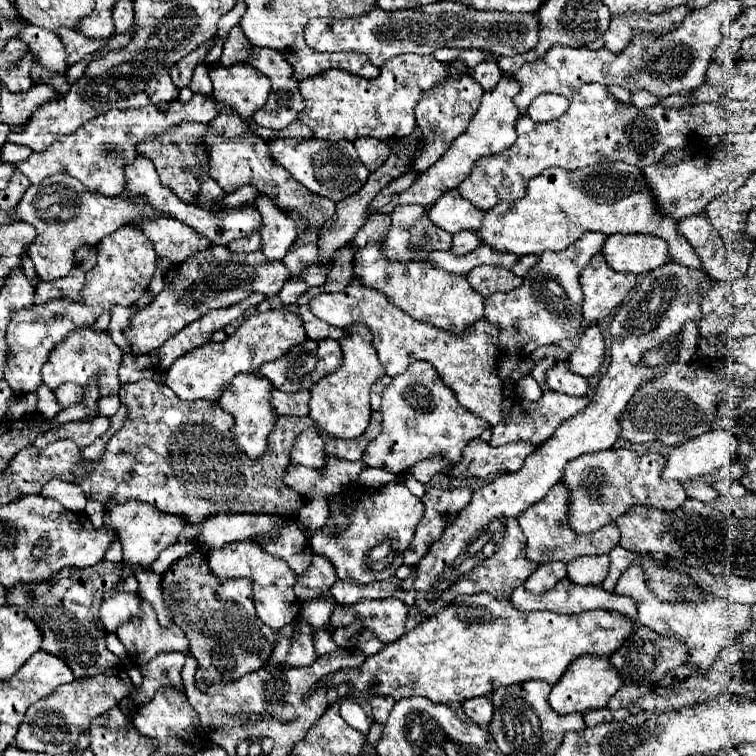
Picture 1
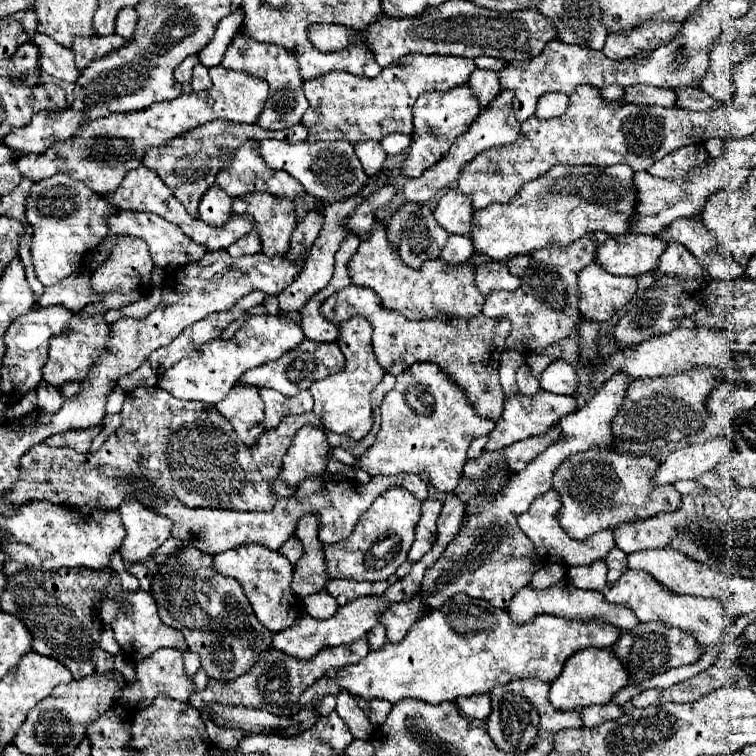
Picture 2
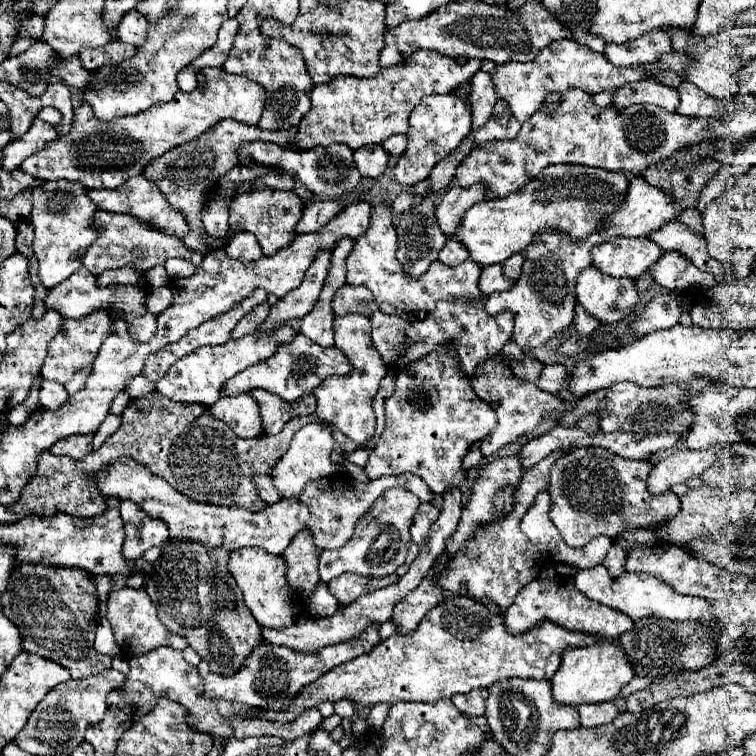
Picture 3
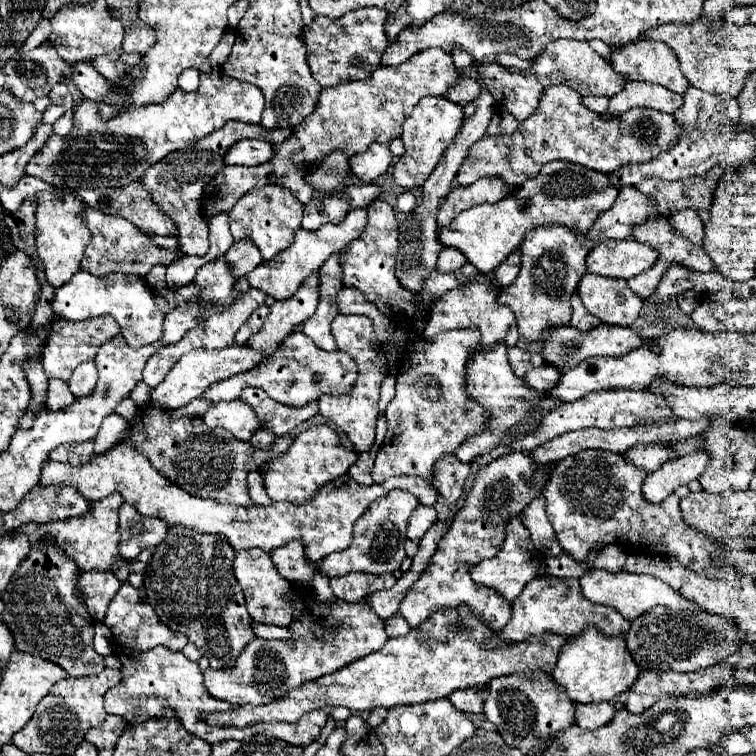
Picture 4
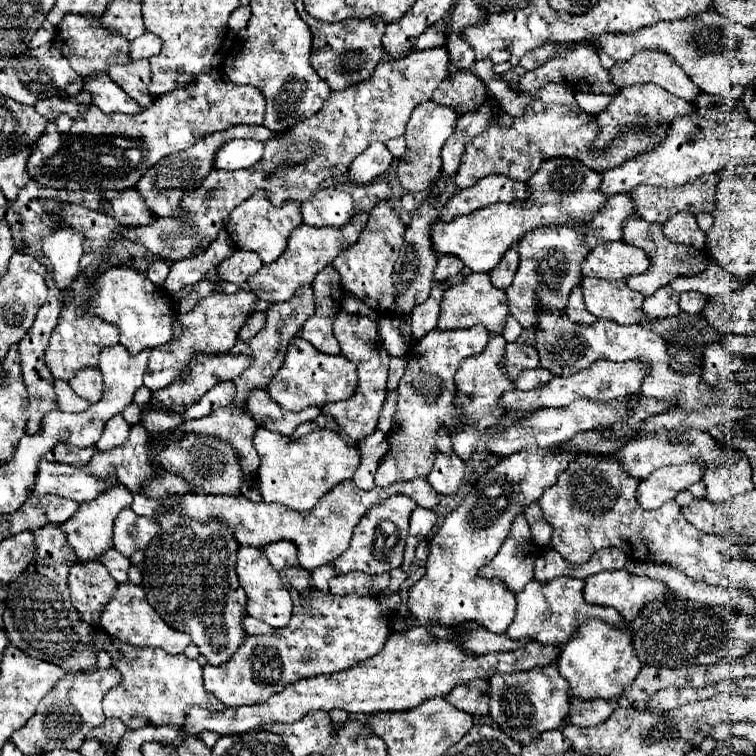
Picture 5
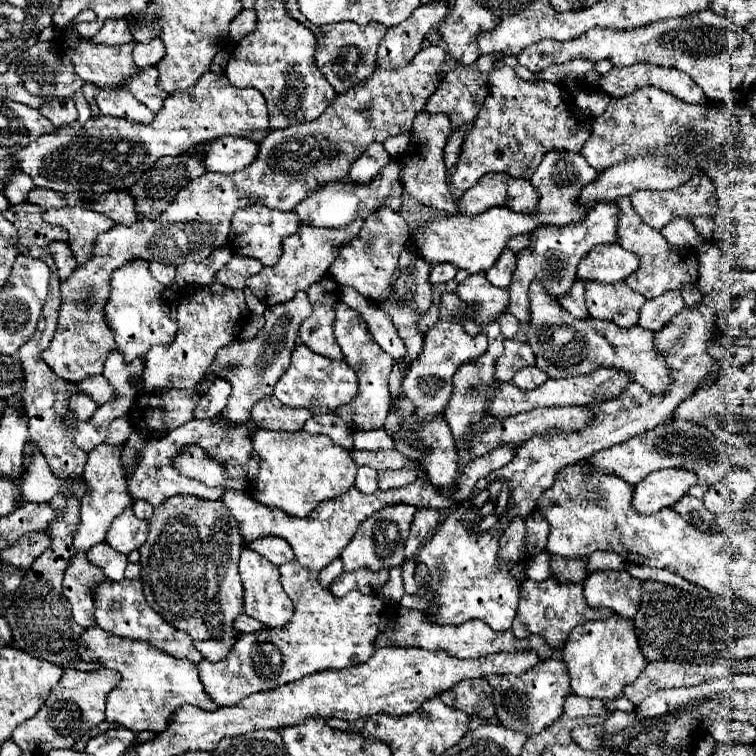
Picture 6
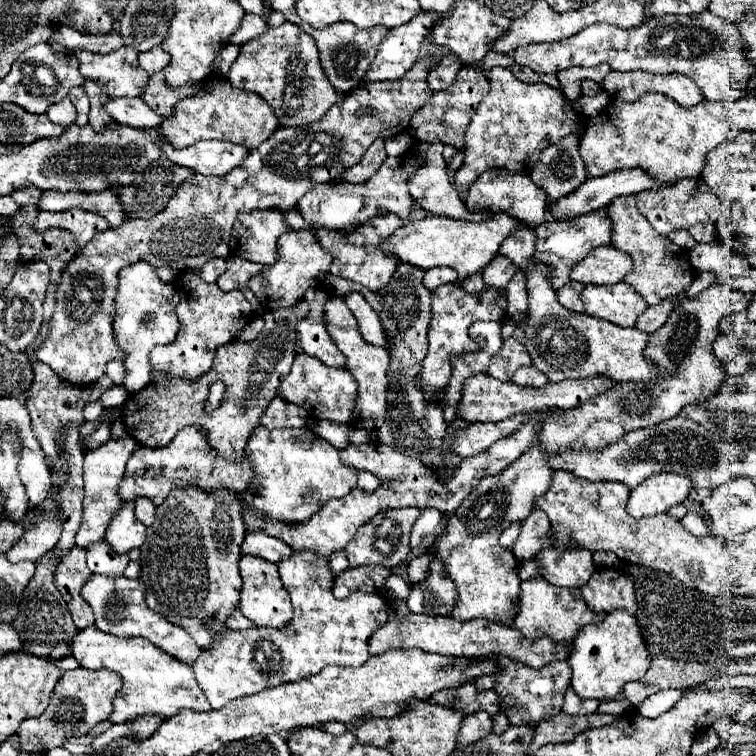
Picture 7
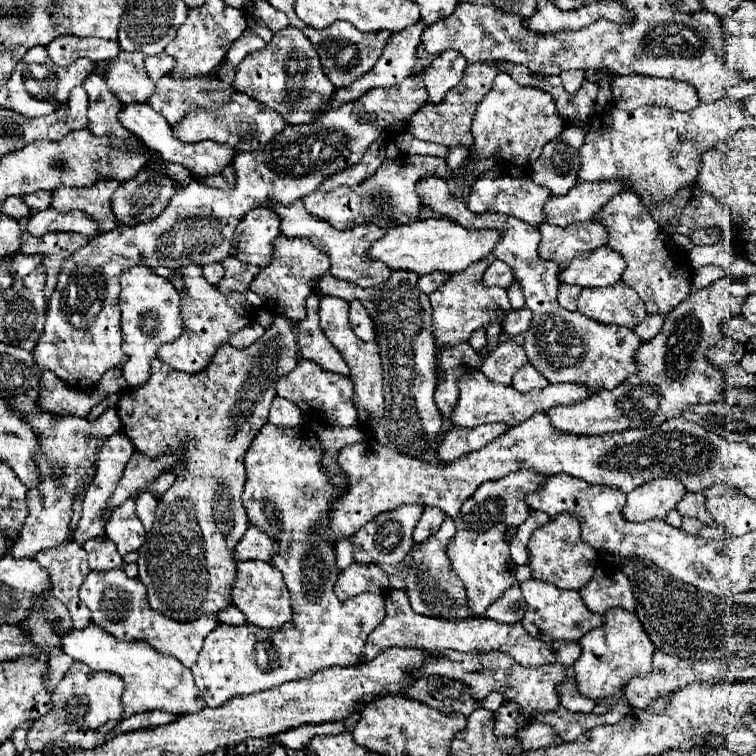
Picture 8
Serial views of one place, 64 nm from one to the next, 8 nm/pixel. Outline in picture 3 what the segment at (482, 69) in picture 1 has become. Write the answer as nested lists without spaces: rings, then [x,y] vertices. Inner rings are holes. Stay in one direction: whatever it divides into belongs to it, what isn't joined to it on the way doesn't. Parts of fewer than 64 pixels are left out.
[[[478,70],[472,76],[472,92],[468,100],[472,100],[472,128],[480,128],[488,116],[492,116],[492,108],[496,104],[496,90],[492,86],[492,78],[488,72]]]

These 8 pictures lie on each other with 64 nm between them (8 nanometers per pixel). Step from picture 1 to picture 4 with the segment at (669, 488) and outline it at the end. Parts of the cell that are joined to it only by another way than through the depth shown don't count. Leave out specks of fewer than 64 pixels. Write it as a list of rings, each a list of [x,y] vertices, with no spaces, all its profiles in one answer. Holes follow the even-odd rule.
[[[582,450],[560,460],[542,496],[546,498],[546,516],[554,526],[562,550],[572,560],[584,562],[594,548],[618,544],[630,554],[672,556],[692,572],[714,580],[724,580],[728,572],[734,572],[722,542],[714,542],[684,524],[676,494],[670,494],[662,504],[650,504],[642,498],[644,478],[646,472],[612,452]]]

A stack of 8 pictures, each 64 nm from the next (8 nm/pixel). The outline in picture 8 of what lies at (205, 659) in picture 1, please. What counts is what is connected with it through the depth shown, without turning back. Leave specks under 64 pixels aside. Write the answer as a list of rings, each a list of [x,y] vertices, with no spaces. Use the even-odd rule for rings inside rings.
[[[276,314],[274,326],[266,330],[258,342],[244,350],[228,344],[220,346],[212,364],[204,368],[204,372],[188,376],[184,372],[172,372],[172,368],[164,364],[160,364],[162,368],[154,368],[152,360],[148,382],[120,394],[116,412],[122,420],[122,432],[130,438],[136,452],[144,456],[162,456],[182,450],[182,460],[174,464],[178,482],[162,496],[162,500],[158,500],[154,526],[146,534],[146,542],[138,552],[140,580],[148,590],[148,602],[154,610],[174,620],[188,622],[188,616],[216,614],[230,604],[230,586],[236,578],[236,562],[232,554],[248,528],[248,518],[240,498],[246,480],[244,454],[256,438],[256,432],[260,432],[268,420],[268,408],[276,396],[278,378],[290,374],[296,362],[298,350],[290,322],[286,316]]]

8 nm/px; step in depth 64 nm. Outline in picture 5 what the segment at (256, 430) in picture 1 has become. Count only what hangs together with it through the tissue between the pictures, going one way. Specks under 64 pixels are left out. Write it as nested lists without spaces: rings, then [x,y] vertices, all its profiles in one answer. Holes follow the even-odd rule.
[[[232,406],[218,408],[210,416],[204,416],[200,420],[186,420],[176,428],[176,438],[182,434],[194,432],[204,436],[216,436],[222,440],[228,440],[236,452],[236,456],[242,460],[242,476],[244,480],[252,480],[256,476],[256,470],[260,466],[260,456],[254,452],[252,436],[256,432],[256,424],[246,412],[236,410]]]

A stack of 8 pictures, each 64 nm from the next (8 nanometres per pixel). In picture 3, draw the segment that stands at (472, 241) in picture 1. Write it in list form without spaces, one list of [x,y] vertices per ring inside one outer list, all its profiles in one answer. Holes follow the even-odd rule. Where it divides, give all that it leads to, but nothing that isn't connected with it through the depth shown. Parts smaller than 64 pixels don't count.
[[[450,238],[450,240],[444,244],[444,248],[440,250],[438,260],[440,260],[442,264],[446,264],[446,266],[458,266],[458,264],[462,264],[464,260],[468,260],[468,250],[466,250],[460,242],[456,242],[456,240]]]

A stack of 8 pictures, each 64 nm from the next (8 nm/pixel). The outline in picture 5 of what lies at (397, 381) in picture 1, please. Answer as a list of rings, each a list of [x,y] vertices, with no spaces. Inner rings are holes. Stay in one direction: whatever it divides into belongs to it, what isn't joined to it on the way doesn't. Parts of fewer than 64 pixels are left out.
[[[464,328],[446,332],[432,330],[410,350],[408,368],[398,388],[398,406],[390,432],[392,450],[386,454],[386,460],[378,466],[376,486],[386,488],[394,482],[406,482],[428,476],[436,456],[438,430],[446,426],[450,432],[454,432],[454,424],[458,422],[460,410],[454,406],[454,374],[468,356],[484,352],[488,344],[488,334],[482,332],[484,328]]]

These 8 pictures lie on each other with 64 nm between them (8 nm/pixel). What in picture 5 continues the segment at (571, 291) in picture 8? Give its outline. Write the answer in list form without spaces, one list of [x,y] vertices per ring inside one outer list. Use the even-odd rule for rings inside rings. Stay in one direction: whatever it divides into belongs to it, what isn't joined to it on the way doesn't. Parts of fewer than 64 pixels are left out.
[[[576,286],[570,292],[568,304],[566,304],[566,316],[572,322],[580,322],[580,324],[592,324],[592,322],[596,322],[596,318],[586,310],[584,298],[582,298],[582,288],[580,286]]]

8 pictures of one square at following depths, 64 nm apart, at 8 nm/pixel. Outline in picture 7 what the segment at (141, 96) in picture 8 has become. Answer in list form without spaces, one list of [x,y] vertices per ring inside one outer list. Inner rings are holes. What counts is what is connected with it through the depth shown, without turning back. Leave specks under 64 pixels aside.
[[[120,48],[112,54],[76,52],[80,60],[80,74],[96,80],[108,96],[142,96],[148,84],[148,72],[138,64],[138,52],[134,48]]]

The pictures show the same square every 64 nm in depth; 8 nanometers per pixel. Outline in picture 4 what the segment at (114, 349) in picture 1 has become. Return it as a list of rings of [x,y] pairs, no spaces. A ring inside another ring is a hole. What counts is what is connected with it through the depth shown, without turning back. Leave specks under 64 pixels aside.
[[[100,316],[100,318],[80,320],[80,322],[56,318],[52,324],[52,332],[50,332],[50,336],[44,344],[44,350],[42,350],[42,366],[44,366],[46,376],[48,378],[60,378],[64,382],[70,380],[74,368],[82,362],[94,360],[100,344],[104,344],[106,340],[112,340],[114,336],[118,336],[118,332],[120,332],[120,326],[110,316]]]

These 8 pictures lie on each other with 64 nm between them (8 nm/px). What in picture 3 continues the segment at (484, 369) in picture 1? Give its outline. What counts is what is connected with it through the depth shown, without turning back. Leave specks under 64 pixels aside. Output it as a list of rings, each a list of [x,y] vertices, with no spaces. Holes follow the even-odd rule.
[[[344,286],[334,296],[334,314],[346,316],[350,312],[358,312],[370,318],[372,322],[372,334],[374,334],[374,346],[380,352],[382,360],[390,370],[406,368],[406,364],[414,362],[416,358],[422,358],[424,354],[430,354],[440,344],[454,342],[454,348],[460,356],[460,368],[470,378],[474,370],[488,358],[496,356],[502,346],[512,336],[512,312],[502,314],[488,314],[484,312],[484,300],[486,296],[480,296],[480,308],[472,308],[472,304],[464,304],[464,300],[442,300],[436,306],[436,312],[432,316],[426,316],[418,322],[408,322],[400,316],[388,316],[378,310],[378,304],[372,300],[372,292],[364,286]]]

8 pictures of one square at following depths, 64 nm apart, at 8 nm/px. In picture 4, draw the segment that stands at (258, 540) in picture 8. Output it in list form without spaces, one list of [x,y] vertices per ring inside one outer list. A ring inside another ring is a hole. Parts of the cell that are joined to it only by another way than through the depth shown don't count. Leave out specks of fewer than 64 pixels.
[[[292,540],[282,548],[270,552],[270,558],[280,572],[282,578],[294,584],[308,584],[312,582],[312,574],[316,572],[314,566],[306,564],[304,560],[304,546],[300,540]]]

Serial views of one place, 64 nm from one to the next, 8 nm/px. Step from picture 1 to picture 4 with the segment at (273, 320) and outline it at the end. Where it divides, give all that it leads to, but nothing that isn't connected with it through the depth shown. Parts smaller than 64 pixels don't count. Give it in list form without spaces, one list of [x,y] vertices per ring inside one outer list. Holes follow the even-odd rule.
[[[232,344],[226,350],[224,348],[222,350],[192,350],[186,356],[182,356],[180,362],[176,362],[176,366],[168,372],[162,384],[152,388],[152,402],[168,410],[182,408],[184,404],[190,404],[194,398],[200,398],[212,384],[226,380],[234,374],[252,370],[256,364],[260,364],[260,360],[262,360],[260,352],[248,346],[238,346],[238,344]]]

